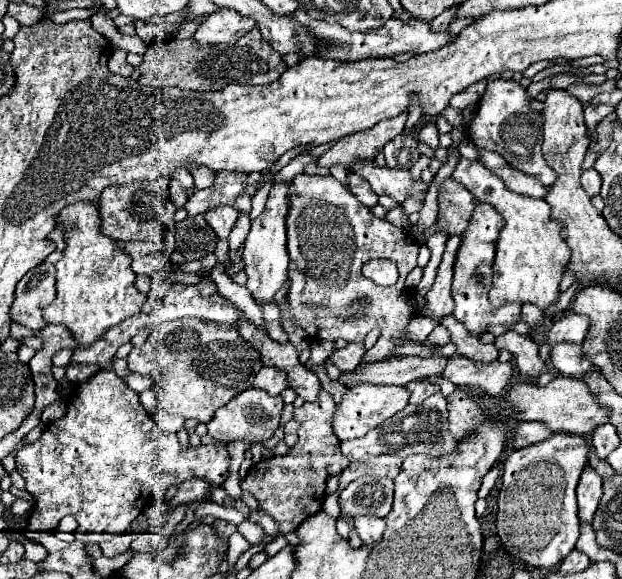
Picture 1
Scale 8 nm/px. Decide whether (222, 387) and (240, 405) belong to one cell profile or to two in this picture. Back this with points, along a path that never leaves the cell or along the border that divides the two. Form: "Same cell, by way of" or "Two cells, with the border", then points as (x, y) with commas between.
Two cells, with the border (207, 424), (229, 400), (253, 387)

